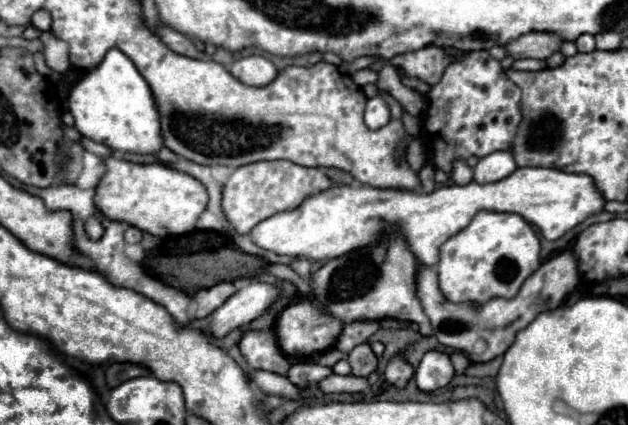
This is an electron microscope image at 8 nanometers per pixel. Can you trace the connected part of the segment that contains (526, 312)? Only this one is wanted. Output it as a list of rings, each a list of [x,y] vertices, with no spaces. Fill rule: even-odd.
[[[564,250],[550,260],[546,260],[520,288],[520,292],[514,298],[492,298],[488,302],[450,302],[444,298],[438,286],[438,274],[424,266],[418,272],[418,298],[422,302],[422,308],[430,322],[434,320],[434,336],[440,340],[440,344],[450,346],[454,350],[466,352],[466,356],[478,364],[478,362],[490,362],[496,356],[502,356],[514,342],[514,336],[518,330],[524,330],[536,316],[542,312],[556,310],[568,294],[572,294],[578,286],[578,270],[576,260],[570,250]]]

